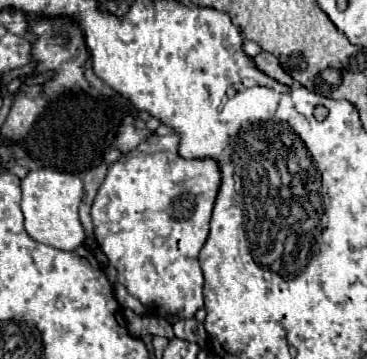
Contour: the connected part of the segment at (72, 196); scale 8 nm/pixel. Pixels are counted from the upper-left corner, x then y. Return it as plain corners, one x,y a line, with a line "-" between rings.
51,168
29,170
27,176
21,180
21,190
23,190
21,210
25,216
25,230
33,240
67,252
83,244
85,232
77,214
83,196
83,182
77,176
57,172

